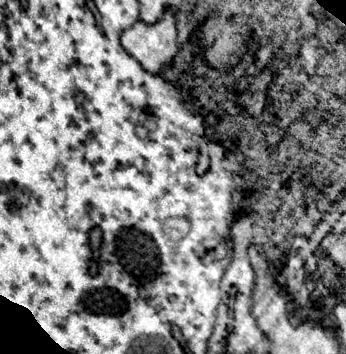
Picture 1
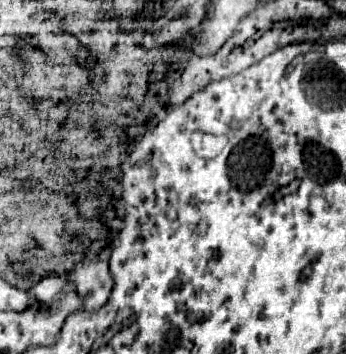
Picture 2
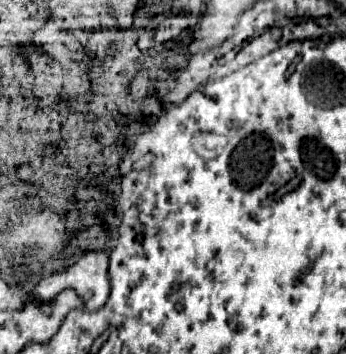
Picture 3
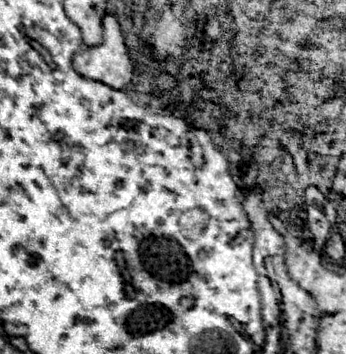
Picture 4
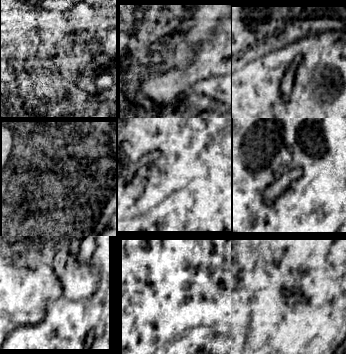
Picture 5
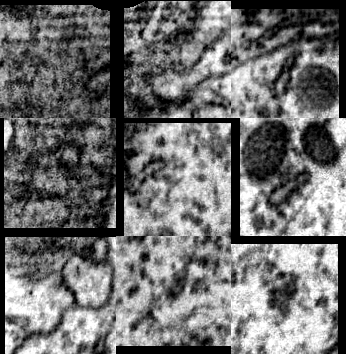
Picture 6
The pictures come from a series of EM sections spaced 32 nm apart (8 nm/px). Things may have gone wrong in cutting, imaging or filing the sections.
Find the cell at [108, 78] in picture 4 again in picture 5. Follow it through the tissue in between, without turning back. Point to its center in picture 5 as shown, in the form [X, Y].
[79, 281]

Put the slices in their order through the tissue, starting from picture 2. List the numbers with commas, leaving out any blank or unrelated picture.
2, 3, 4, 1, 6, 5

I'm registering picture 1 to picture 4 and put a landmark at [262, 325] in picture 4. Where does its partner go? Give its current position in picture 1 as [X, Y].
[204, 347]

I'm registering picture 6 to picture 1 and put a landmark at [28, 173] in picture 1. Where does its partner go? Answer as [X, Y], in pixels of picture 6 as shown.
[255, 298]

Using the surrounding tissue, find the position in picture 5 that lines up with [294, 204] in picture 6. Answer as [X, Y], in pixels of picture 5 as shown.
[288, 201]

